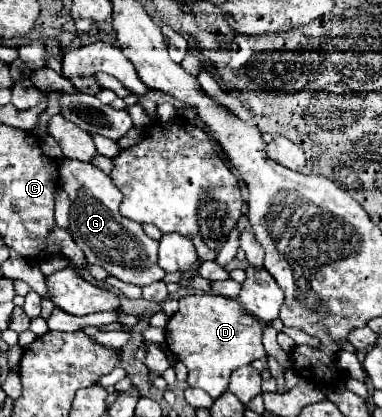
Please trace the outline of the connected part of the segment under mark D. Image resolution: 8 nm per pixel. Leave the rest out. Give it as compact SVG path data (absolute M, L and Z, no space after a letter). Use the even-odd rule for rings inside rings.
M193 294L179 300L179 310L171 316L167 328L167 346L187 370L187 384L205 390L211 398L219 398L229 384L235 368L251 364L253 360L267 358L261 342L261 324L233 298L217 294Z

